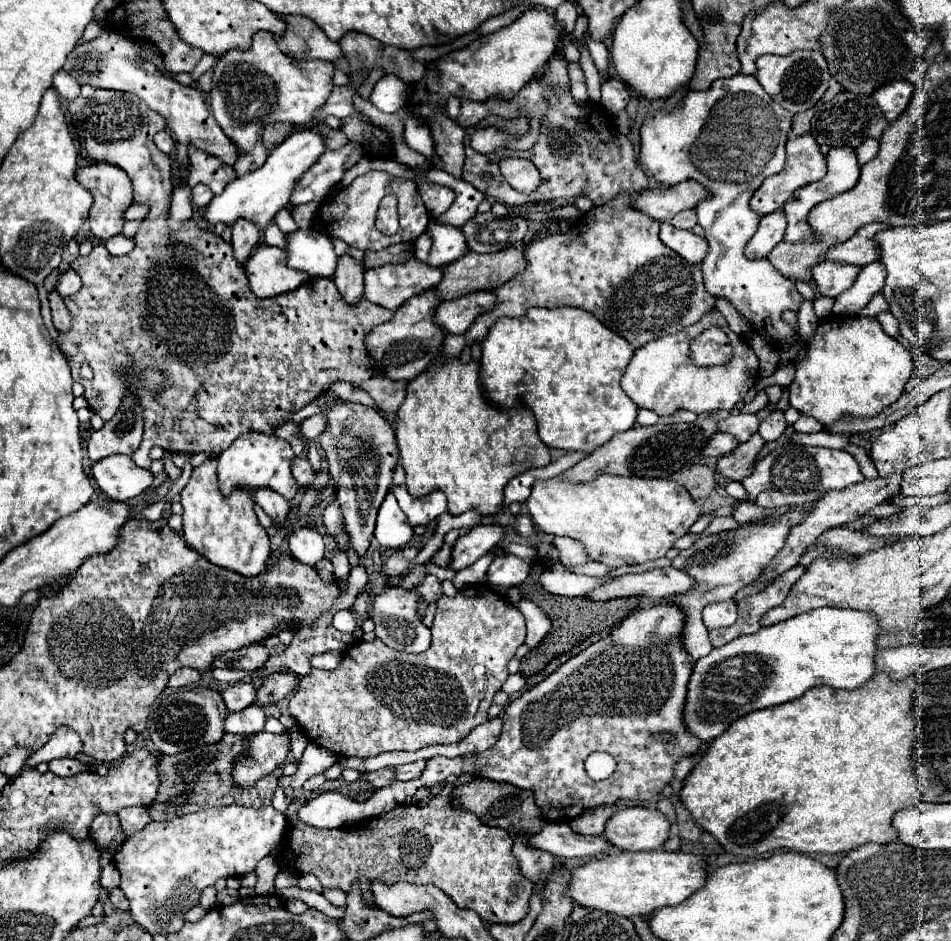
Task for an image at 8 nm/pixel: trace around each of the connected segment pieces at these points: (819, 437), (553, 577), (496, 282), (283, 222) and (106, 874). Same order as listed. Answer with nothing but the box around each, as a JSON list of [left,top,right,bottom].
[[790,433,850,449],[540,565,610,597],[434,247,528,299],[274,209,298,237],[100,863,120,893]]

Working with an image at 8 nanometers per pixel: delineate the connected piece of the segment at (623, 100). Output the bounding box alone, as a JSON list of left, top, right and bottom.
[600,79,630,113]

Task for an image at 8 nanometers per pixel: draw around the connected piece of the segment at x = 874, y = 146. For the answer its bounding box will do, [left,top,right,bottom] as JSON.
[856,139,878,165]

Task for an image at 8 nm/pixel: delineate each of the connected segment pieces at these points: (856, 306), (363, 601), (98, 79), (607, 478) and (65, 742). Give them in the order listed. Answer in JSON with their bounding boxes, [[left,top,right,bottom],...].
[[834,261,886,315],[352,593,370,617],[64,29,238,177],[526,475,702,567],[26,725,82,767]]

